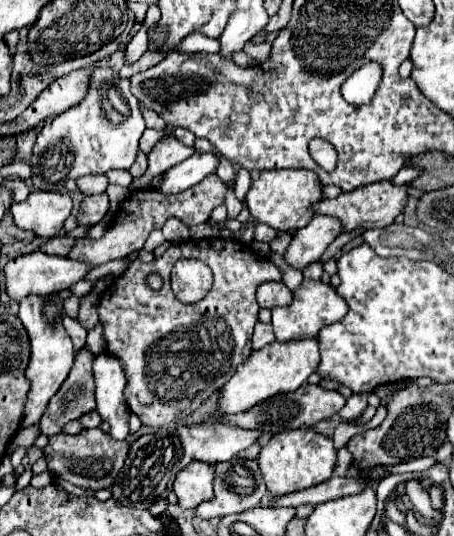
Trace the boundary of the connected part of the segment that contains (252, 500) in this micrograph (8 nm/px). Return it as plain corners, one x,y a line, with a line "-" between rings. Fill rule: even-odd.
231,460
231,462
227,462
227,468
225,468
225,462
219,462
215,466
215,498
211,502
199,504
195,514
205,520
239,514
249,508
255,508
261,502
261,498
265,496
265,492
267,492
267,488
265,488
263,476
261,476
255,460

